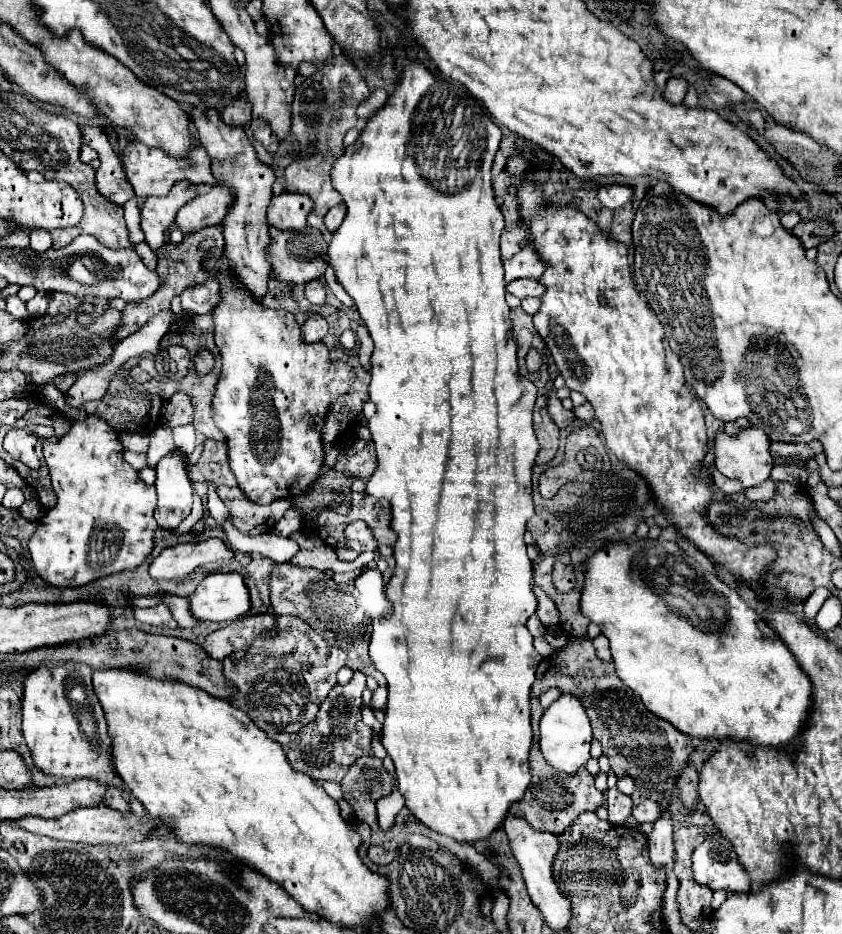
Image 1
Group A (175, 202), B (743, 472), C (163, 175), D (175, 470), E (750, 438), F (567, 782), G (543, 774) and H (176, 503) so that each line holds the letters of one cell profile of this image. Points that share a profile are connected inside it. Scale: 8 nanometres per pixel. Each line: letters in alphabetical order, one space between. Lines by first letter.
A
B E
C
D H
F G

